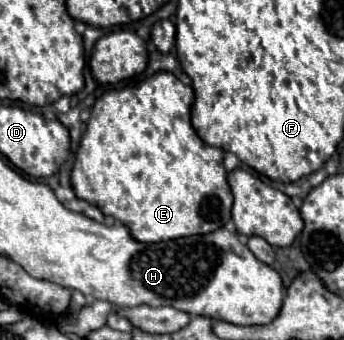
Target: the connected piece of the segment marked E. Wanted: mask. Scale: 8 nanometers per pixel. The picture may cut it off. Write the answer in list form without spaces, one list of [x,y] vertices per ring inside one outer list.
[[[166,71],[124,89],[105,92],[90,109],[88,129],[82,135],[72,167],[70,177],[76,197],[128,225],[134,239],[142,243],[206,235],[224,227],[232,217],[232,191],[226,179],[228,173],[222,165],[224,151],[206,145],[196,135],[190,121],[192,103],[194,89]]]

